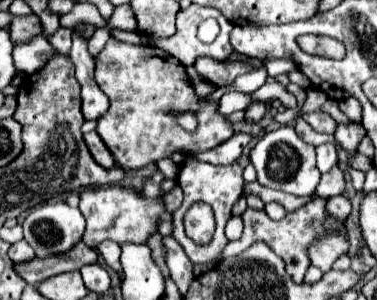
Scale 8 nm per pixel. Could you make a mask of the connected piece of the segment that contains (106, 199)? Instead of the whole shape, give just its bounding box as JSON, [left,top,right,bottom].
[78,186,164,248]

